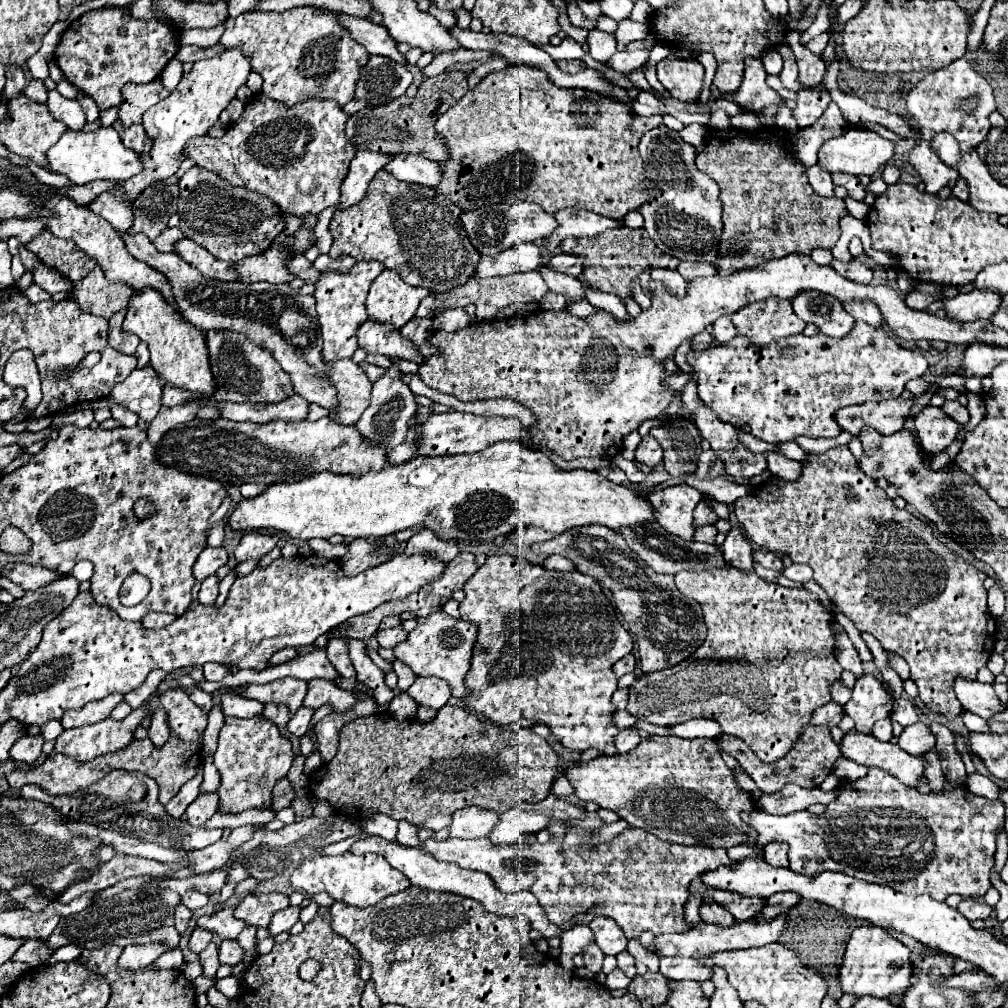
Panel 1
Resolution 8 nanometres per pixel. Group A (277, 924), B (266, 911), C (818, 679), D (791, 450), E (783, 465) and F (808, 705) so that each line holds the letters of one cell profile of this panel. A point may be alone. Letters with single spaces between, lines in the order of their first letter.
A
B
C F
D
E

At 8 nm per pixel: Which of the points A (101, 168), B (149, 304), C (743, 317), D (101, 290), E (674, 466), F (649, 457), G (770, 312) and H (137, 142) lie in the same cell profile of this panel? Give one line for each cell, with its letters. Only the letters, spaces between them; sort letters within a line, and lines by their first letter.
A
B
C G
D
E
F
H

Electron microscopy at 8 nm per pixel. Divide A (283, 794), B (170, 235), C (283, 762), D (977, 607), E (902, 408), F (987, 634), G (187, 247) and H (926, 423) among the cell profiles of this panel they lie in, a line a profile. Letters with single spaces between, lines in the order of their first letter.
A
B
C
D F
E
G
H

